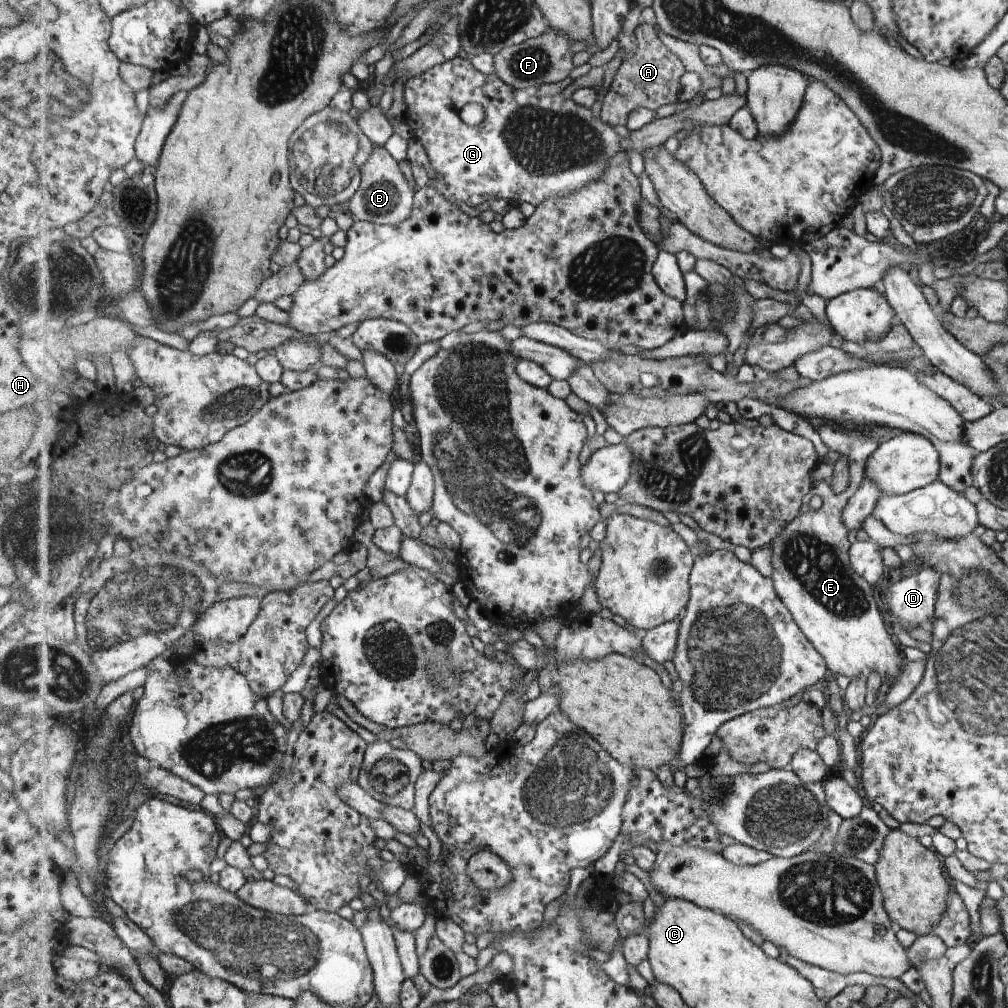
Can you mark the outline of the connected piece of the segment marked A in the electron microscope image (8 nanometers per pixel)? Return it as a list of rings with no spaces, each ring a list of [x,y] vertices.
[[[642,23],[636,28],[638,50],[623,60],[621,67],[613,74],[612,85],[604,98],[600,117],[603,122],[614,125],[630,125],[631,115],[639,107],[657,111],[659,107],[677,104],[682,92],[682,76],[686,74],[682,58],[676,56],[661,42],[657,28]]]

